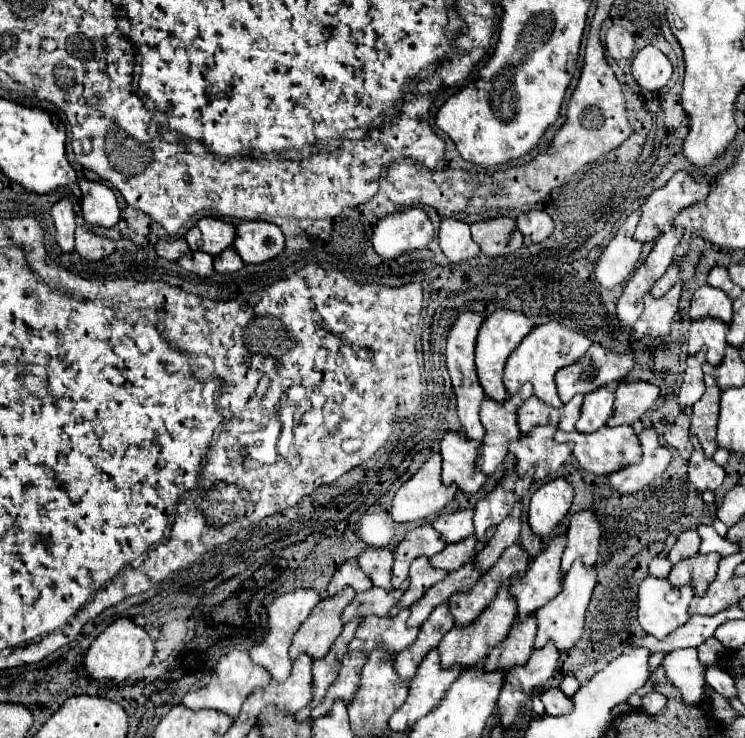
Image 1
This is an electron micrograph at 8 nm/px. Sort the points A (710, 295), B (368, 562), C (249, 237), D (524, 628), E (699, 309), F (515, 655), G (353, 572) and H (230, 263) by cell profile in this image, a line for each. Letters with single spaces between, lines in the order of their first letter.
A E
B
C
D F
G
H

